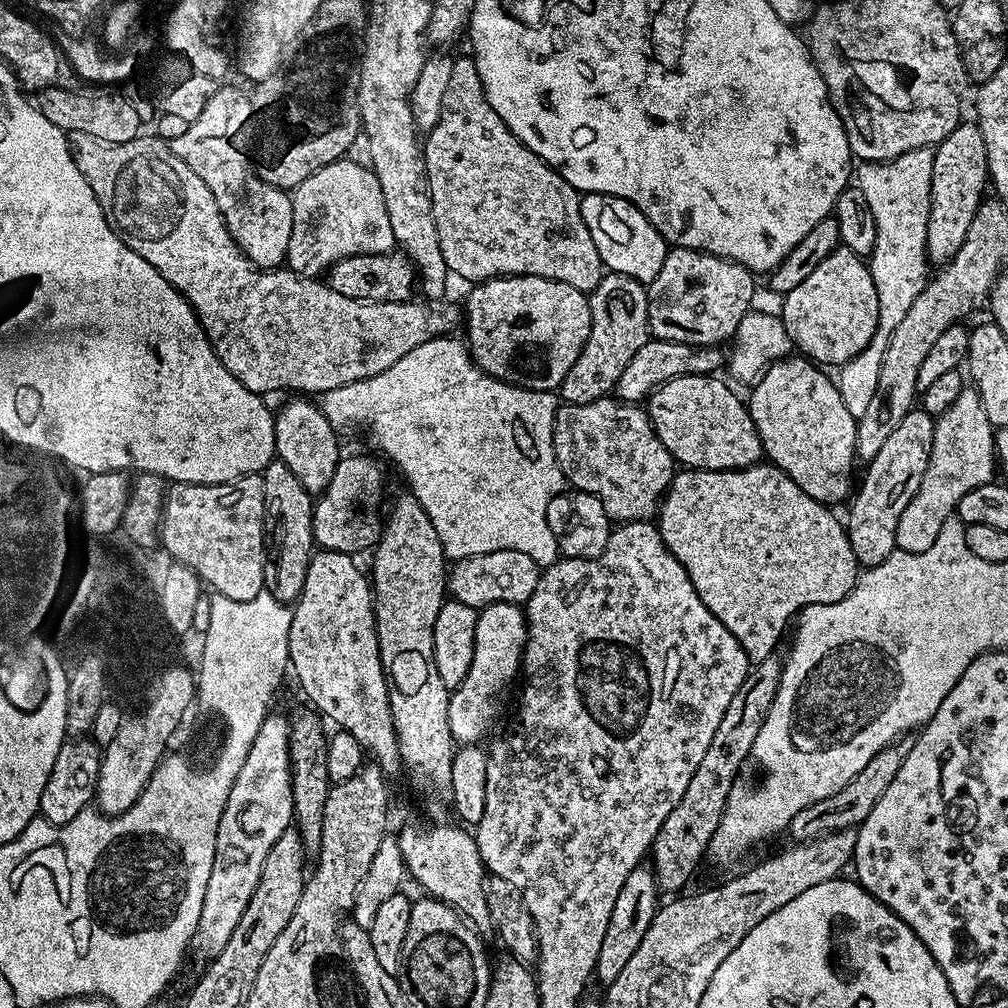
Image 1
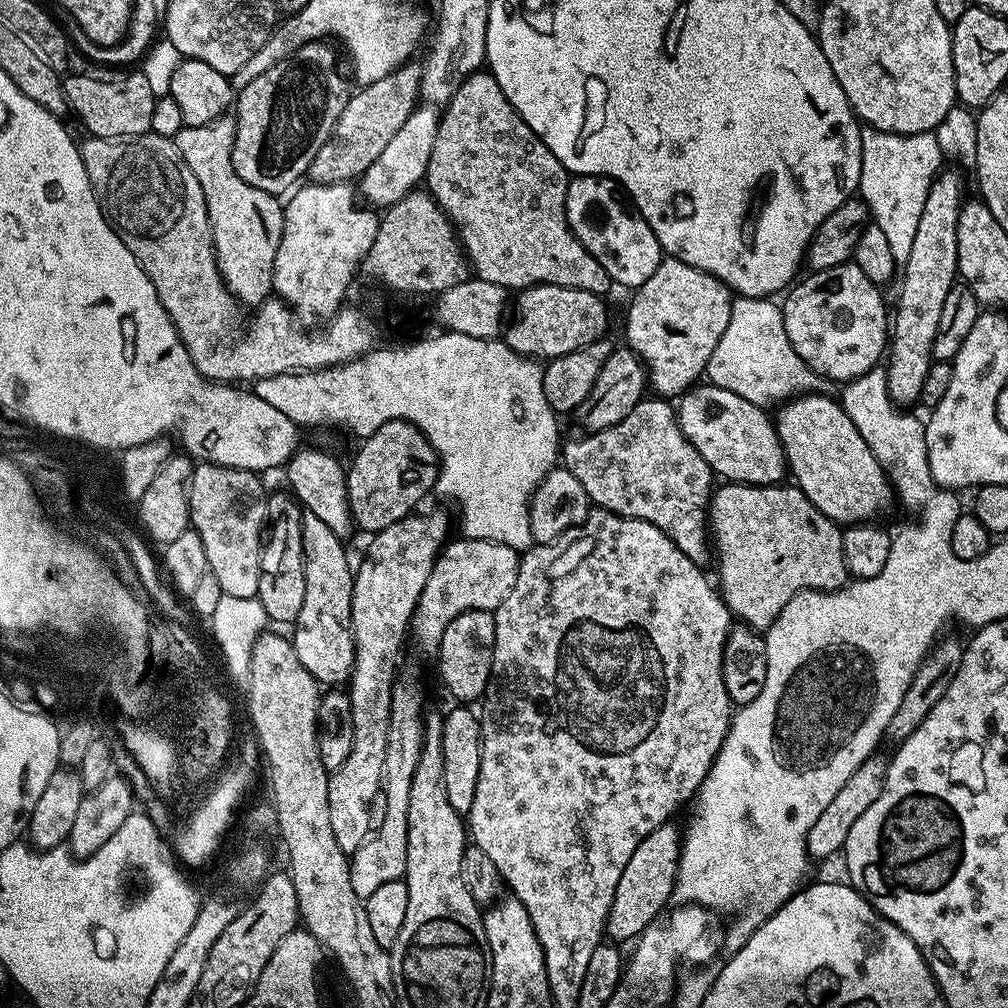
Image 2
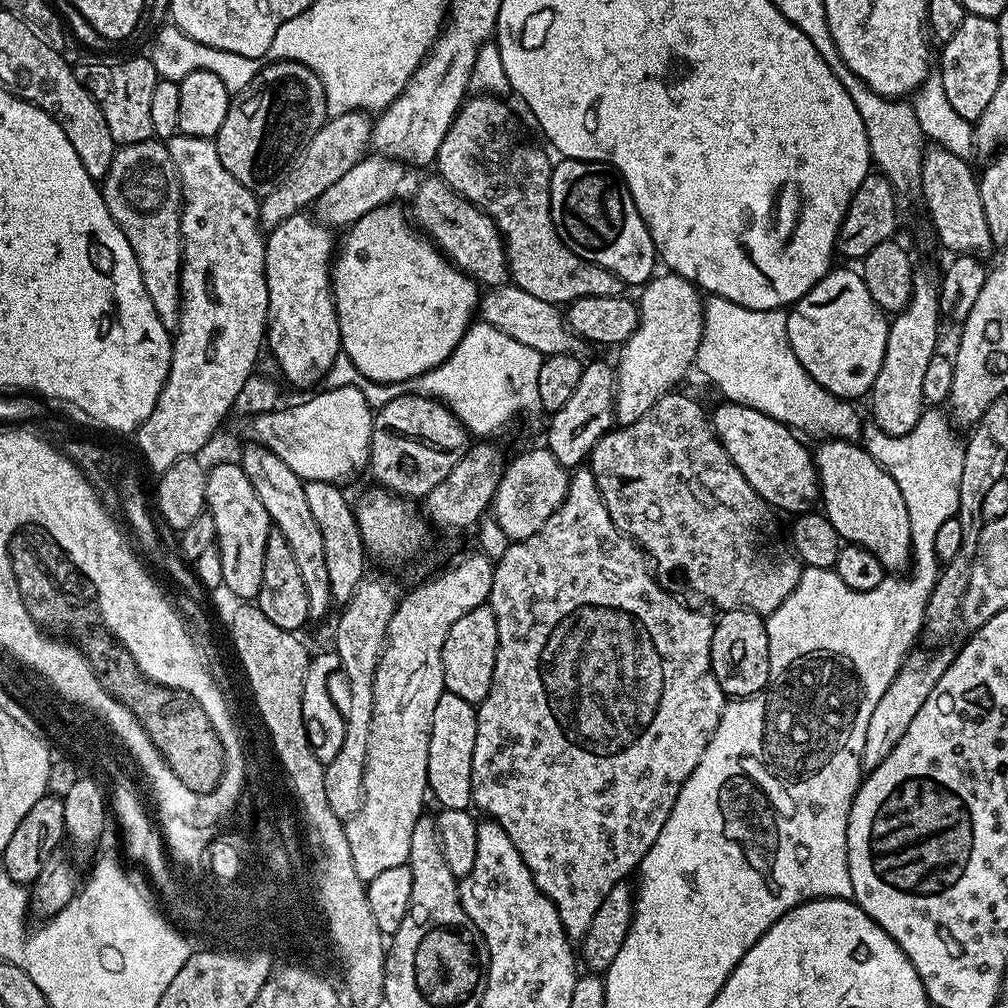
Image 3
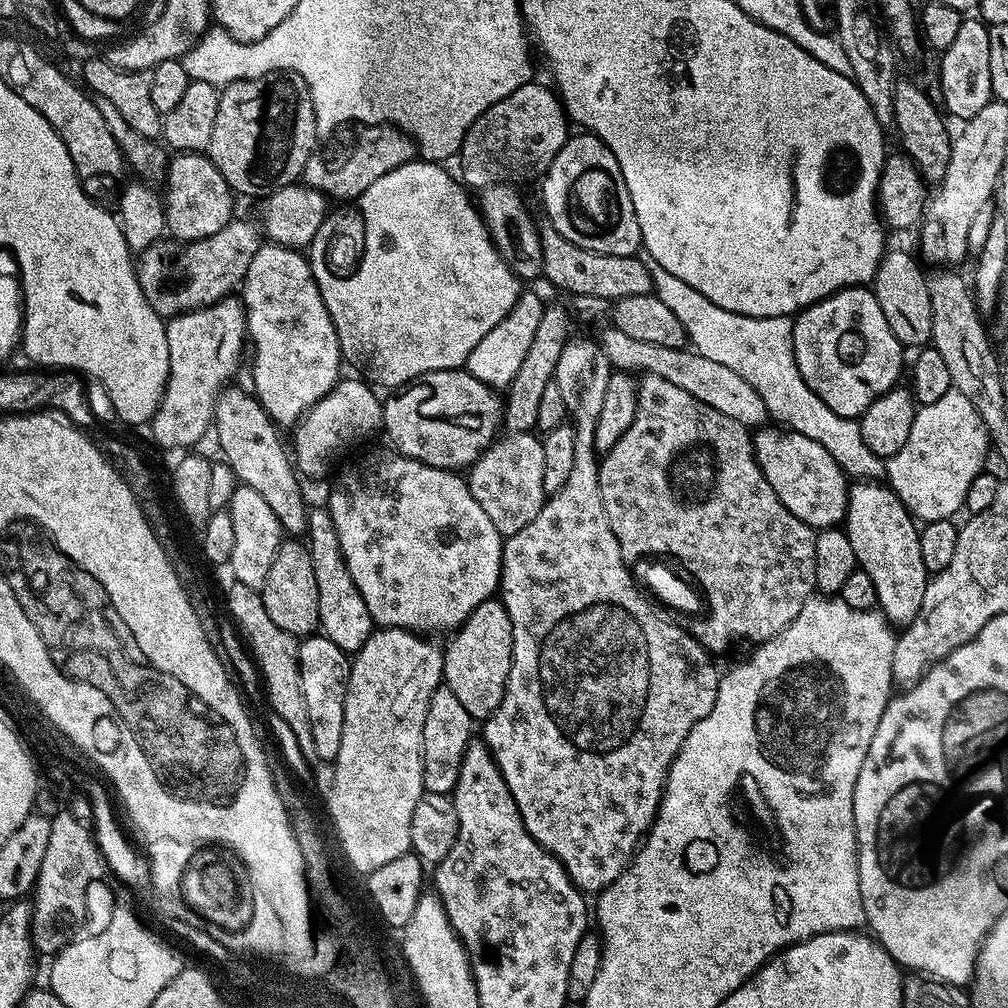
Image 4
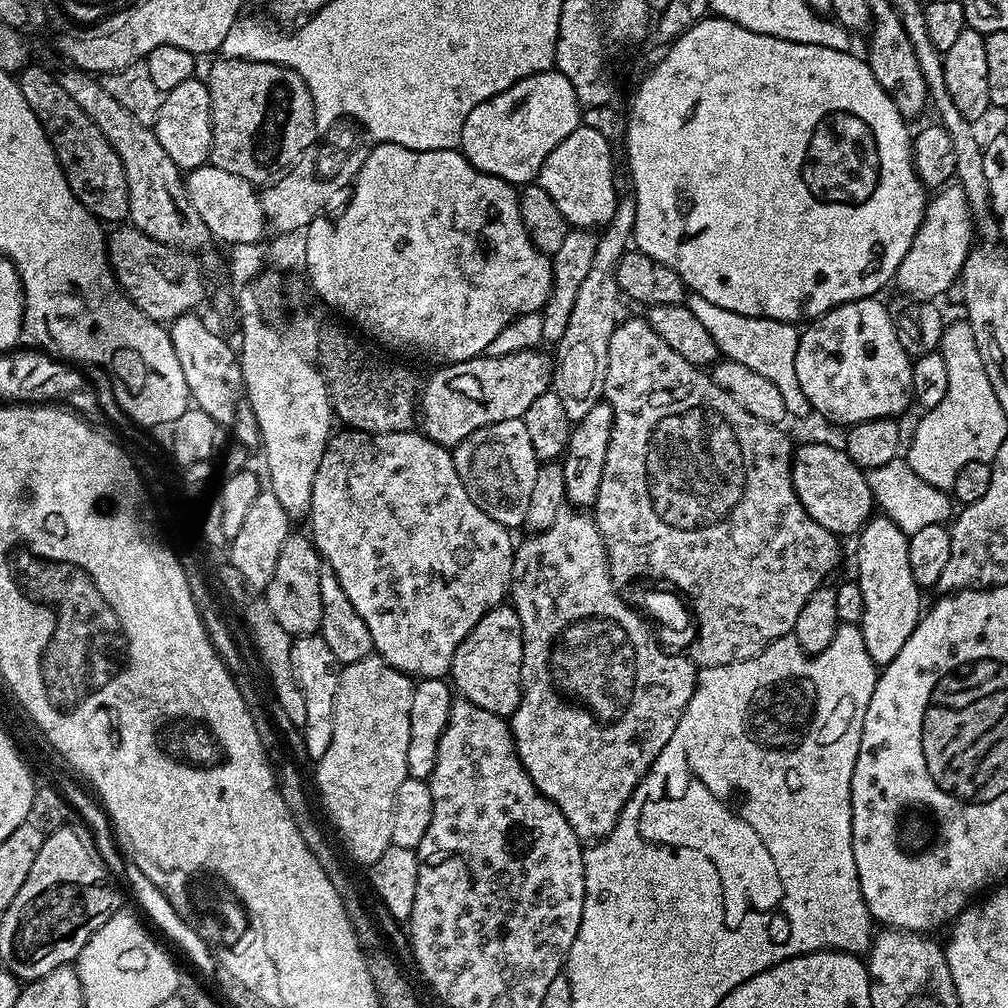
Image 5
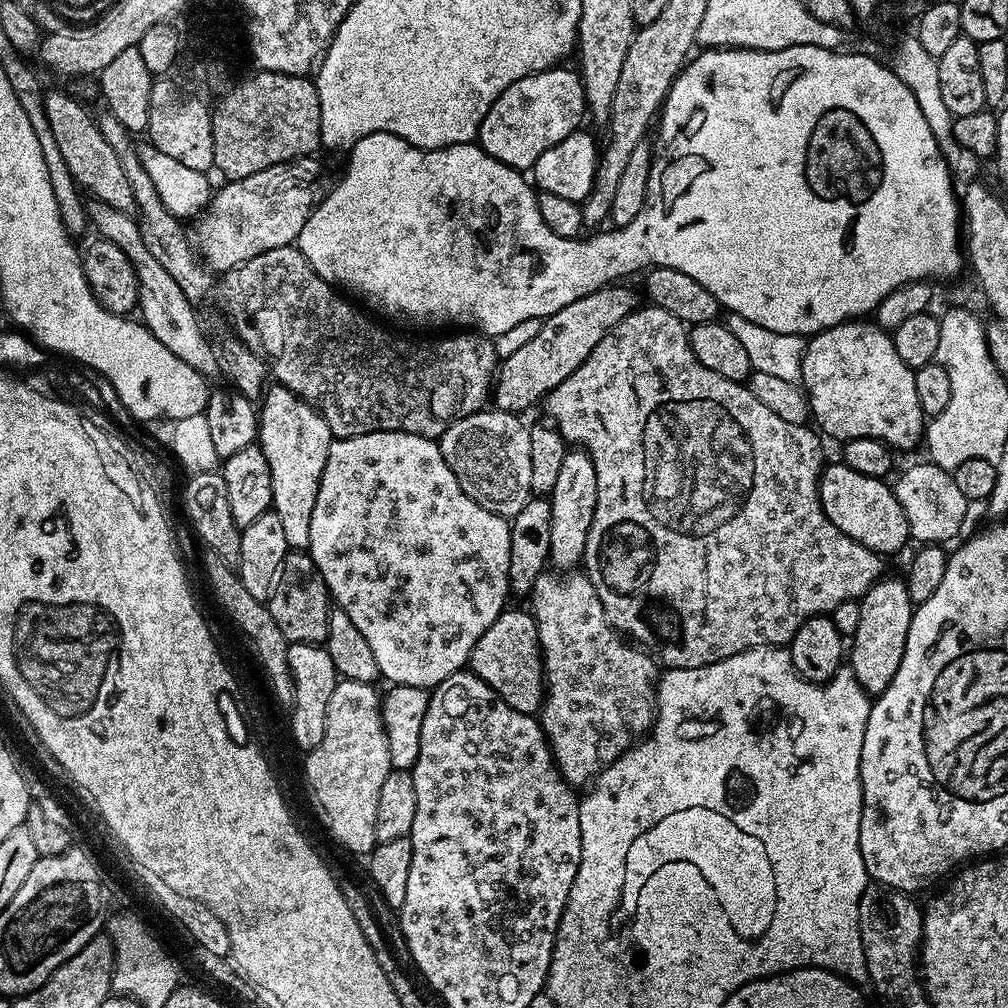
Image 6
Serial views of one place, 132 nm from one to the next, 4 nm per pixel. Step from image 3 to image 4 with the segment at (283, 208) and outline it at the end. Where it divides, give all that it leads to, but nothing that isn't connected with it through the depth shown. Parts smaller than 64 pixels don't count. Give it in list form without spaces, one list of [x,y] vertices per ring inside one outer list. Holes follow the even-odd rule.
[[[233,218],[226,226],[222,226],[222,230],[218,230],[218,234],[210,234],[210,238],[181,244],[167,244],[166,241],[167,239],[161,238],[145,252],[139,253],[134,267],[140,288],[152,309],[162,318],[171,318],[180,316],[183,312],[193,312],[195,308],[209,308],[210,305],[218,304],[233,295],[243,285],[246,270],[250,270],[250,261],[254,259],[254,254],[258,254],[262,243],[262,229],[255,219]]]

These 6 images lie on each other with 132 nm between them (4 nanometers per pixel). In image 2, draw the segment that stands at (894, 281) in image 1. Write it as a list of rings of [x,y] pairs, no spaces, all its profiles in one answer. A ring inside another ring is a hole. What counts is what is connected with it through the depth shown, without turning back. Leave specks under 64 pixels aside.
[[[865,127],[860,133],[862,142],[862,174],[860,175],[859,199],[868,206],[871,219],[882,230],[890,245],[897,265],[902,266],[910,254],[922,206],[926,206],[926,194],[932,179],[945,163],[938,146],[935,131],[922,134],[894,134],[879,132],[877,128]],[[874,366],[868,372],[863,372],[858,378],[847,381],[843,385],[844,393],[838,396],[841,406],[846,410],[846,418],[854,422],[858,434],[862,434],[866,446],[878,458],[888,474],[889,481],[895,495],[904,500],[912,496],[912,484],[932,484],[932,475],[928,465],[926,454],[926,442],[924,441],[923,419],[911,416],[911,411],[899,410],[889,398],[886,390],[886,374],[884,368]]]

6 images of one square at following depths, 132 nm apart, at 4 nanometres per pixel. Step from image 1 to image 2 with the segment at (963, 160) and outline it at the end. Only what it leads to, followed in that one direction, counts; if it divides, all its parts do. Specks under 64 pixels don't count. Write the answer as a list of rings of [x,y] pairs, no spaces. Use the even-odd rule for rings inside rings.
[[[941,170],[932,179],[926,194],[926,206],[922,206],[918,230],[914,234],[913,246],[902,265],[900,297],[896,300],[896,312],[894,308],[890,320],[890,339],[886,345],[884,368],[886,390],[896,406],[912,406],[908,404],[915,405],[920,399],[926,370],[930,370],[934,363],[932,347],[934,334],[938,334],[942,305],[946,302],[946,294],[950,294],[953,284],[958,280],[958,214],[966,202],[966,195],[964,180],[959,176],[961,173],[956,172]]]

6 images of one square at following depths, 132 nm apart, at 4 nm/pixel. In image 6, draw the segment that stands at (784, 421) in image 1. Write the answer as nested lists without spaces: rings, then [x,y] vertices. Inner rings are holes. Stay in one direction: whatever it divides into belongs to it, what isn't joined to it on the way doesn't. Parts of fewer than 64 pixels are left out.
[[[881,578],[876,581],[865,596],[860,597],[861,622],[855,636],[850,640],[850,671],[856,676],[856,681],[864,687],[864,691],[869,694],[879,694],[890,686],[894,674],[898,674],[898,666],[902,662],[902,654],[906,650],[906,638],[910,630],[914,605],[908,593],[907,583],[903,579],[887,580]]]

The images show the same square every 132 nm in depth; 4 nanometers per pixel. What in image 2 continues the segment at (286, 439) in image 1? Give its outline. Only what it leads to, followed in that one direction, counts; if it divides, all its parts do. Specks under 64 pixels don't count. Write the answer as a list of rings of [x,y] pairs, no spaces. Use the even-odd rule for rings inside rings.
[[[297,447],[296,452],[288,459],[286,473],[291,495],[298,501],[304,512],[315,514],[318,519],[332,531],[338,534],[342,541],[349,539],[348,535],[354,532],[352,511],[348,501],[348,473],[345,465],[340,465],[336,456],[323,452],[320,448]]]

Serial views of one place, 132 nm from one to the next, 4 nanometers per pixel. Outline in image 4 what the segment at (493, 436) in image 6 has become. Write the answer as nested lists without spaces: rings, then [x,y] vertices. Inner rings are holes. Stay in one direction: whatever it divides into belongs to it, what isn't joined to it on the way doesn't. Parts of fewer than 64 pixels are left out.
[[[532,432],[504,434],[488,445],[466,479],[478,506],[486,510],[490,522],[507,538],[522,530],[544,505],[546,493],[542,486],[542,443]]]

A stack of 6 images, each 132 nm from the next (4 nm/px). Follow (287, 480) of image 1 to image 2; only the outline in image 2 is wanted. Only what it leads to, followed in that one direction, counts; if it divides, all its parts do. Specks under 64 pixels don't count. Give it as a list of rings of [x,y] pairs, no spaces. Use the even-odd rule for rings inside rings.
[[[287,491],[284,492],[271,493],[270,496],[272,503],[270,512],[274,519],[260,549],[260,577],[256,599],[259,600],[262,610],[266,610],[269,621],[273,625],[292,626],[295,625],[298,614],[302,610],[302,602],[306,598],[306,566],[302,554],[304,512],[299,503],[290,498]]]

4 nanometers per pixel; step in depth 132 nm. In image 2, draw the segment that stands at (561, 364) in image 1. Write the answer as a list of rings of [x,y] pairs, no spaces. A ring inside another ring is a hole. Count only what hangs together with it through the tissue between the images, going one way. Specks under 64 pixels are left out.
[[[536,284],[532,288],[523,289],[517,296],[520,297],[517,300],[515,297],[516,309],[511,309],[502,339],[510,346],[510,350],[518,354],[547,362],[593,344],[607,333],[604,332],[608,328],[608,308],[604,305],[605,301],[586,290]]]

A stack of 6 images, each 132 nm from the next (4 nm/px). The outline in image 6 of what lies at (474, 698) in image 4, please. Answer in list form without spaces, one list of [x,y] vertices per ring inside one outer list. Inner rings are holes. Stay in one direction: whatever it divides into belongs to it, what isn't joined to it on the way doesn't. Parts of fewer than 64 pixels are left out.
[[[531,611],[501,612],[490,630],[486,630],[482,638],[478,638],[472,651],[470,671],[482,678],[482,682],[486,682],[486,686],[494,689],[510,706],[514,706],[514,710],[529,714],[539,713],[544,702],[546,681],[536,619]]]

